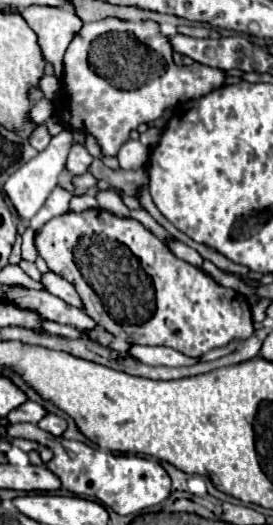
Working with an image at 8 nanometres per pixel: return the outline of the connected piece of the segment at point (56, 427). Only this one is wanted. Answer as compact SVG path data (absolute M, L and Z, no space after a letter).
M47 414L47 416L43 416L41 422L39 422L37 426L39 426L41 430L51 432L53 436L61 436L61 434L65 432L65 428L67 428L65 420L63 420L61 416L55 416L55 414Z

